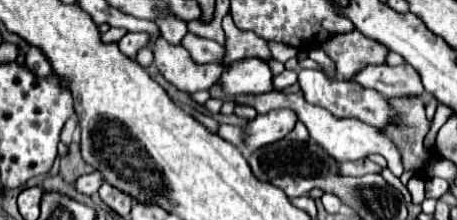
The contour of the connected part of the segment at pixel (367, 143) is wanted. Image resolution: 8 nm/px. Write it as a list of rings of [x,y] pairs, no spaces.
[[[217,84],[211,86],[211,96],[213,98],[221,98],[221,100],[235,100],[237,104],[251,104],[255,106],[255,110],[259,114],[267,114],[275,108],[289,108],[297,114],[297,118],[307,126],[311,138],[315,142],[319,142],[333,158],[337,158],[339,162],[343,160],[363,160],[367,158],[369,154],[381,154],[385,160],[387,160],[387,168],[395,174],[395,176],[401,176],[403,174],[403,164],[401,164],[401,156],[395,148],[395,144],[383,136],[383,132],[379,132],[377,128],[361,122],[361,120],[353,120],[353,118],[335,118],[331,116],[325,108],[319,108],[319,106],[313,106],[305,100],[305,96],[301,92],[295,92],[295,94],[283,94],[283,92],[267,92],[267,94],[239,94],[239,96],[227,96],[221,92],[221,88]]]

